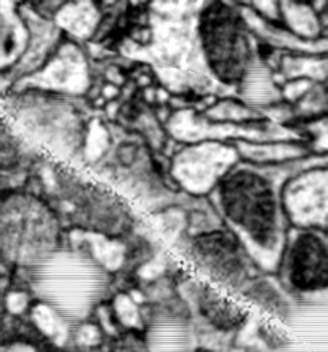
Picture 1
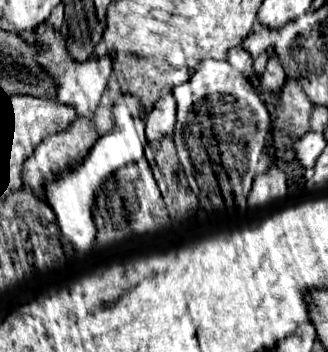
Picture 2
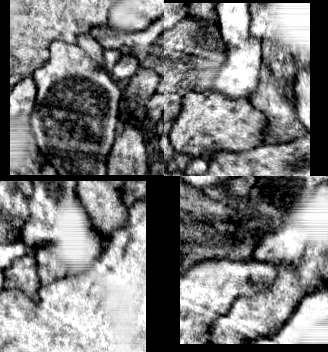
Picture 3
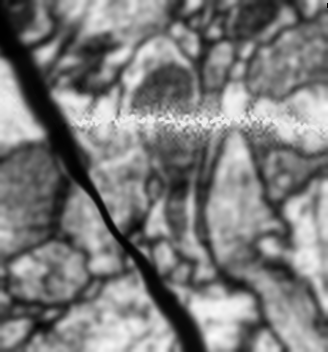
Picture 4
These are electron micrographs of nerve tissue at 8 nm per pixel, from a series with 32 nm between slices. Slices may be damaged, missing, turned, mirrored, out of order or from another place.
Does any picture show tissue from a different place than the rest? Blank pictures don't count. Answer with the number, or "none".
1

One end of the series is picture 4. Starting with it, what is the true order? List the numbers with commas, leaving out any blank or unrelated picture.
4, 2, 3

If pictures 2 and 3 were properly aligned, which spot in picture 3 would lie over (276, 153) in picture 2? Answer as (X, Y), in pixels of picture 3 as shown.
(129, 120)

